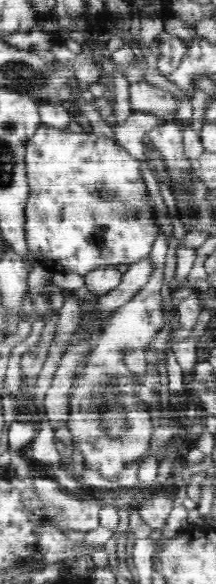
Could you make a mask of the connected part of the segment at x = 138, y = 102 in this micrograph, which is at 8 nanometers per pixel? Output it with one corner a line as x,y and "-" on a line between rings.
147,81
129,85
129,106
132,112
147,112
162,116
177,112
177,97

